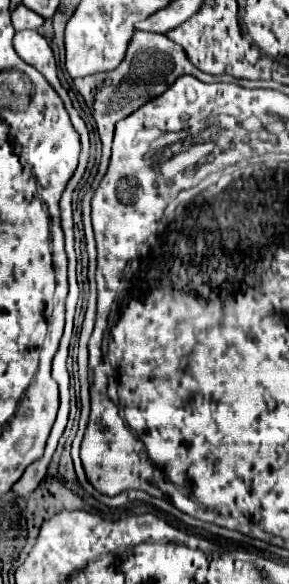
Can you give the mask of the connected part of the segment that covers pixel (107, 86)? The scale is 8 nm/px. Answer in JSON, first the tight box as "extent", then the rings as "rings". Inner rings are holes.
{"extent":[74,32,234,172],"rings":[[[134,32],[130,46],[126,50],[126,56],[118,68],[114,68],[110,72],[98,72],[98,74],[90,74],[86,78],[74,80],[76,90],[86,100],[86,106],[92,110],[92,116],[96,120],[98,134],[102,140],[100,172],[106,170],[108,160],[110,160],[114,124],[118,120],[126,118],[128,114],[132,114],[134,110],[138,110],[142,104],[146,104],[154,96],[162,94],[182,74],[192,74],[202,82],[234,82],[234,76],[212,76],[212,74],[200,72],[198,68],[194,68],[190,64],[188,56],[182,52],[182,48],[178,44],[168,40],[164,34],[152,34],[152,32]]]}

